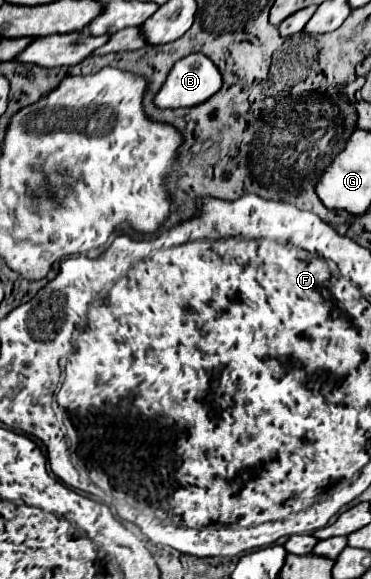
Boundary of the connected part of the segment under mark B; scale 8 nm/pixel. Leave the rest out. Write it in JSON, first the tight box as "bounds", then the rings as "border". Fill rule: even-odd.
{"bounds":[154,53,222,109],"border":[[[202,53],[180,59],[168,73],[162,89],[154,95],[158,109],[194,107],[210,99],[222,87],[218,67]]]}

